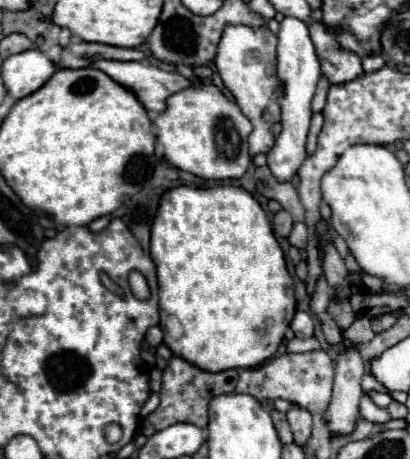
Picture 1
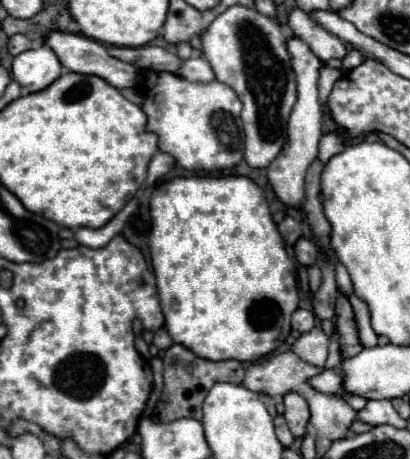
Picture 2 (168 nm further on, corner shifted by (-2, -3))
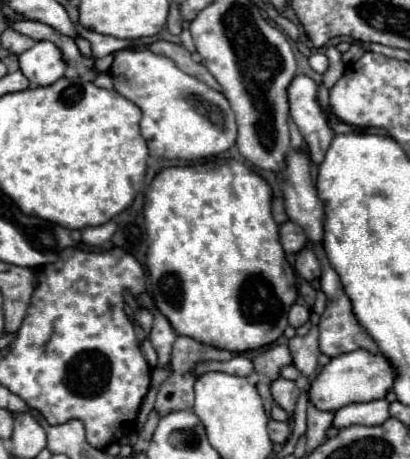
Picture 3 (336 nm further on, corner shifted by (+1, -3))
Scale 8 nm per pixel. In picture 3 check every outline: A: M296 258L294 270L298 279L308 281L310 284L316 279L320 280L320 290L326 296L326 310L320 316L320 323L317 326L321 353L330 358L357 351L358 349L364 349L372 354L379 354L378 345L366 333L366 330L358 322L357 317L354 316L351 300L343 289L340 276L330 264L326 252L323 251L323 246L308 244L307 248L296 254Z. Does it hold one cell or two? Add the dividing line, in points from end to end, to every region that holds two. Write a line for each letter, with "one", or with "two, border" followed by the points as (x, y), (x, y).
A: two, border (308, 246), (319, 263), (321, 270), (320, 279)

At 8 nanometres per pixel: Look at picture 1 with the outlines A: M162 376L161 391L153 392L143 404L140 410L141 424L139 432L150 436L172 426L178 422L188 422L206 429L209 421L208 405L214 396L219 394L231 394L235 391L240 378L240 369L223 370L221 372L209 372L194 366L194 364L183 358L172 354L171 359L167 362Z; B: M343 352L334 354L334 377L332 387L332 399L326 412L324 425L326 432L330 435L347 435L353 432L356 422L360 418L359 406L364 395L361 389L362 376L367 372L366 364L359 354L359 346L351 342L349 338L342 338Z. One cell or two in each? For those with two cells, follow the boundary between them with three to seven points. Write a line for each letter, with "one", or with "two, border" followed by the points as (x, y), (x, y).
A: two, border (158, 393), (159, 402), (156, 408), (141, 419)
B: one

